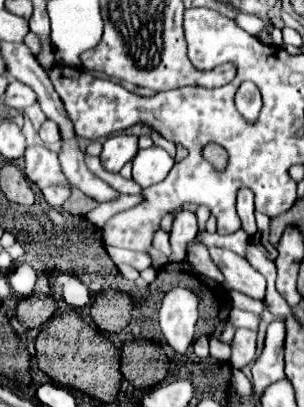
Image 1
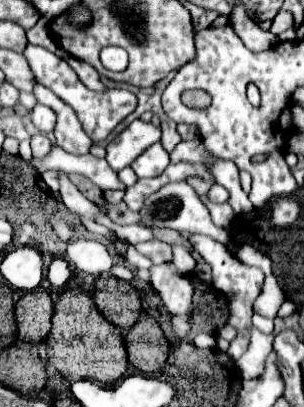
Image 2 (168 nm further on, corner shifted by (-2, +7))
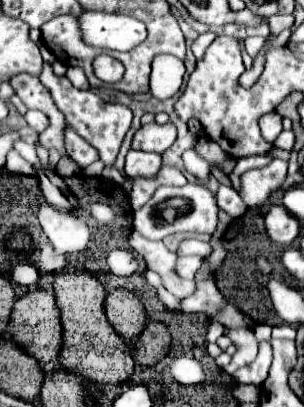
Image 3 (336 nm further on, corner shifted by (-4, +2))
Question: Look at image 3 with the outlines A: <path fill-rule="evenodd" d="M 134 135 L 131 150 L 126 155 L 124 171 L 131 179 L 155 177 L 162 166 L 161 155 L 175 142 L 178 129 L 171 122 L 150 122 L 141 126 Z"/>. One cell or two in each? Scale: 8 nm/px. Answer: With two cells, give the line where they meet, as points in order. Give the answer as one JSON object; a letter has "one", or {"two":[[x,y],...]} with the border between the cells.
{"A":{"two":[[131,149],[155,151],[161,154]]}}

